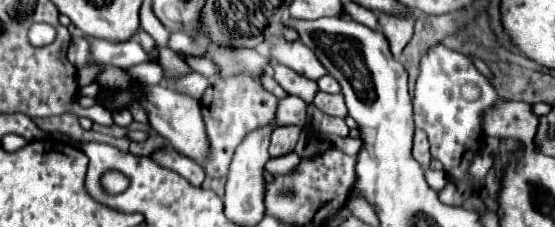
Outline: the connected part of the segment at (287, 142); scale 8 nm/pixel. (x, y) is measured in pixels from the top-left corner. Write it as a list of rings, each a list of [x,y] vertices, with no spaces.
[[[289,125],[289,127],[279,127],[271,135],[271,145],[269,145],[269,155],[271,157],[281,157],[287,155],[295,149],[295,143],[301,135],[301,127]]]

